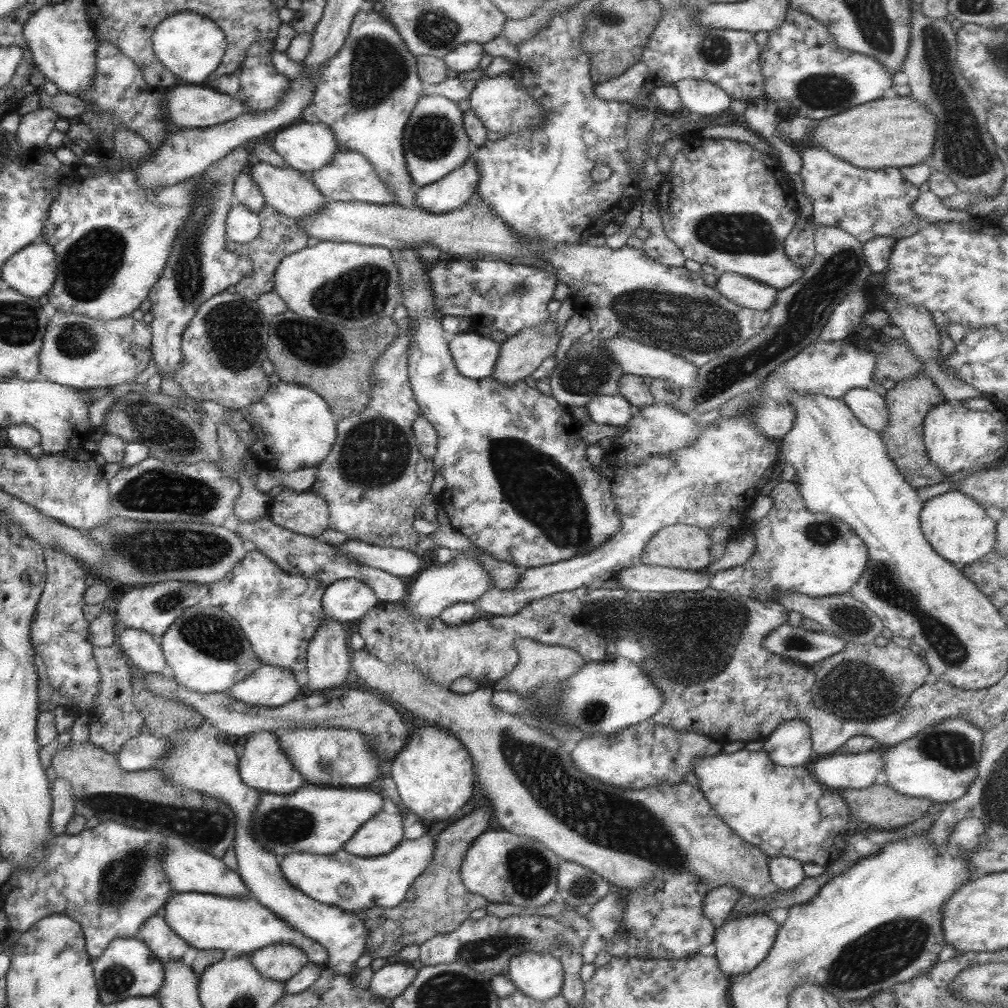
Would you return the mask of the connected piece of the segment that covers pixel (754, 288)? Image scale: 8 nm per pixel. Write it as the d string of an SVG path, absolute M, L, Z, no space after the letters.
M719 274L717 278L717 292L738 306L768 311L775 304L778 290L770 286L738 274Z

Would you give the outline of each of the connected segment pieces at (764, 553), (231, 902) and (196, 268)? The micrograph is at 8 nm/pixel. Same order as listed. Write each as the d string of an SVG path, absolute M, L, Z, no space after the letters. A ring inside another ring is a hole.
M782 481L769 492L772 498L772 510L760 521L752 523L751 532L754 534L754 554L744 563L734 568L718 571L710 578L710 588L720 592L734 593L754 600L775 600L774 594L797 592L812 598L828 595L844 594L852 589L864 567L868 564L868 549L860 538L850 530L850 526L826 514L812 514L804 506L804 500L796 483Z
M176 893L164 907L164 920L180 938L198 950L226 950L228 954L240 956L280 943L300 947L310 963L325 964L328 960L324 946L277 918L252 894L246 898L224 898L212 894Z
M252 141L238 146L220 160L220 164L208 168L196 180L196 196L192 212L182 224L180 232L176 234L176 240L172 244L172 250L168 254L166 267L161 278L150 290L148 299L152 303L150 312L153 319L151 330L152 360L158 368L158 373L166 374L172 379L172 374L178 370L182 362L180 344L186 326L192 321L192 317L198 308L207 302L212 296L225 292L229 286L236 285L244 278L254 273L254 265L250 259L236 255L227 249L227 236L225 222L228 211L234 201L233 186L236 176L246 166L249 158Z

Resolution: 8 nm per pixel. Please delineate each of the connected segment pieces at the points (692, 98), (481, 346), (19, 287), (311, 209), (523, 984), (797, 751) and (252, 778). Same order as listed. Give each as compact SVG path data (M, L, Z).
M684 79L674 85L683 108L702 116L717 116L729 108L732 98L717 84L708 81Z
M476 331L457 334L449 342L450 354L458 372L474 380L492 377L500 346L500 340L485 338Z
M45 242L24 246L2 266L3 286L23 296L48 295L56 281L57 261L53 246Z
M255 161L251 167L250 177L256 183L256 188L264 195L264 202L276 212L280 212L290 220L306 220L308 216L316 214L320 208L324 208L324 195L314 185L312 177L304 175L295 168L274 166L267 162Z
M523 952L512 957L507 977L521 993L546 1001L562 992L564 970L552 953Z
M798 719L786 721L784 724L777 726L774 732L770 734L769 738L763 743L761 751L766 752L768 757L777 766L784 767L802 767L813 755L813 743L810 736L810 729L808 725Z
M262 732L249 738L244 744L244 752L240 756L238 767L244 785L262 793L289 795L304 784L304 778L294 769L287 755L280 749L277 734L274 732Z

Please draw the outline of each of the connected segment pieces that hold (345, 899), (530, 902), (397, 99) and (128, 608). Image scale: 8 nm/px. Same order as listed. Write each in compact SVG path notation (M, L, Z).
M427 832L415 840L404 839L392 852L370 858L360 858L343 848L327 855L292 853L280 858L280 871L292 887L322 904L357 915L372 907L390 909L406 898L416 878L432 864L436 849L436 836L432 834Z
M500 829L494 832L482 833L468 847L464 855L464 862L460 867L461 882L468 891L484 897L490 903L508 903L534 910L538 906L549 904L558 889L558 866L561 863L556 854L542 846L542 843L526 837L512 834Z
M360 9L352 19L344 45L322 67L312 103L304 109L302 120L330 126L338 148L358 152L372 163L378 177L392 191L394 204L412 207L416 206L416 193L412 192L412 178L406 168L402 133L423 94L417 58L406 48L395 26L374 11Z
M170 580L151 585L134 586L133 590L124 593L115 609L118 631L124 628L144 630L148 634L161 636L168 627L183 613L184 609L199 604L209 594L208 584L190 581Z

